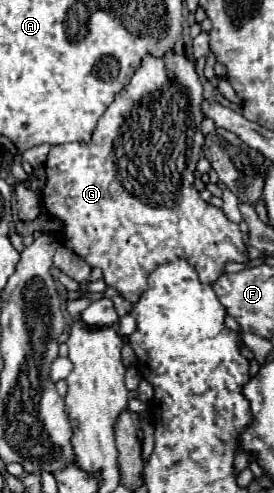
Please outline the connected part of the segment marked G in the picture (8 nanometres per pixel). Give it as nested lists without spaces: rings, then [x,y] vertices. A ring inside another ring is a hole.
[[[168,51],[162,57],[154,57],[154,55],[146,55],[140,63],[140,67],[136,69],[136,73],[132,75],[130,83],[114,97],[112,105],[104,111],[104,115],[98,119],[98,125],[92,133],[90,143],[80,145],[80,143],[66,143],[66,145],[56,145],[52,147],[48,161],[46,161],[46,187],[42,193],[42,201],[44,201],[44,209],[50,217],[56,217],[64,223],[64,239],[62,243],[66,247],[70,247],[76,255],[80,255],[90,267],[100,267],[104,273],[104,281],[108,287],[114,287],[116,291],[122,293],[122,297],[130,303],[136,303],[138,297],[144,293],[146,289],[146,279],[148,275],[158,267],[164,265],[168,261],[174,261],[178,257],[188,259],[188,263],[198,271],[200,281],[204,283],[214,283],[220,279],[220,275],[224,273],[224,265],[226,263],[250,263],[246,245],[242,241],[242,231],[238,227],[238,223],[226,219],[226,215],[222,213],[222,209],[216,209],[214,205],[206,203],[200,199],[198,191],[194,189],[194,179],[196,179],[196,163],[202,157],[202,145],[204,145],[204,135],[202,135],[202,121],[204,121],[204,113],[202,113],[202,83],[194,71],[194,63],[186,57],[186,53],[180,51]]]

